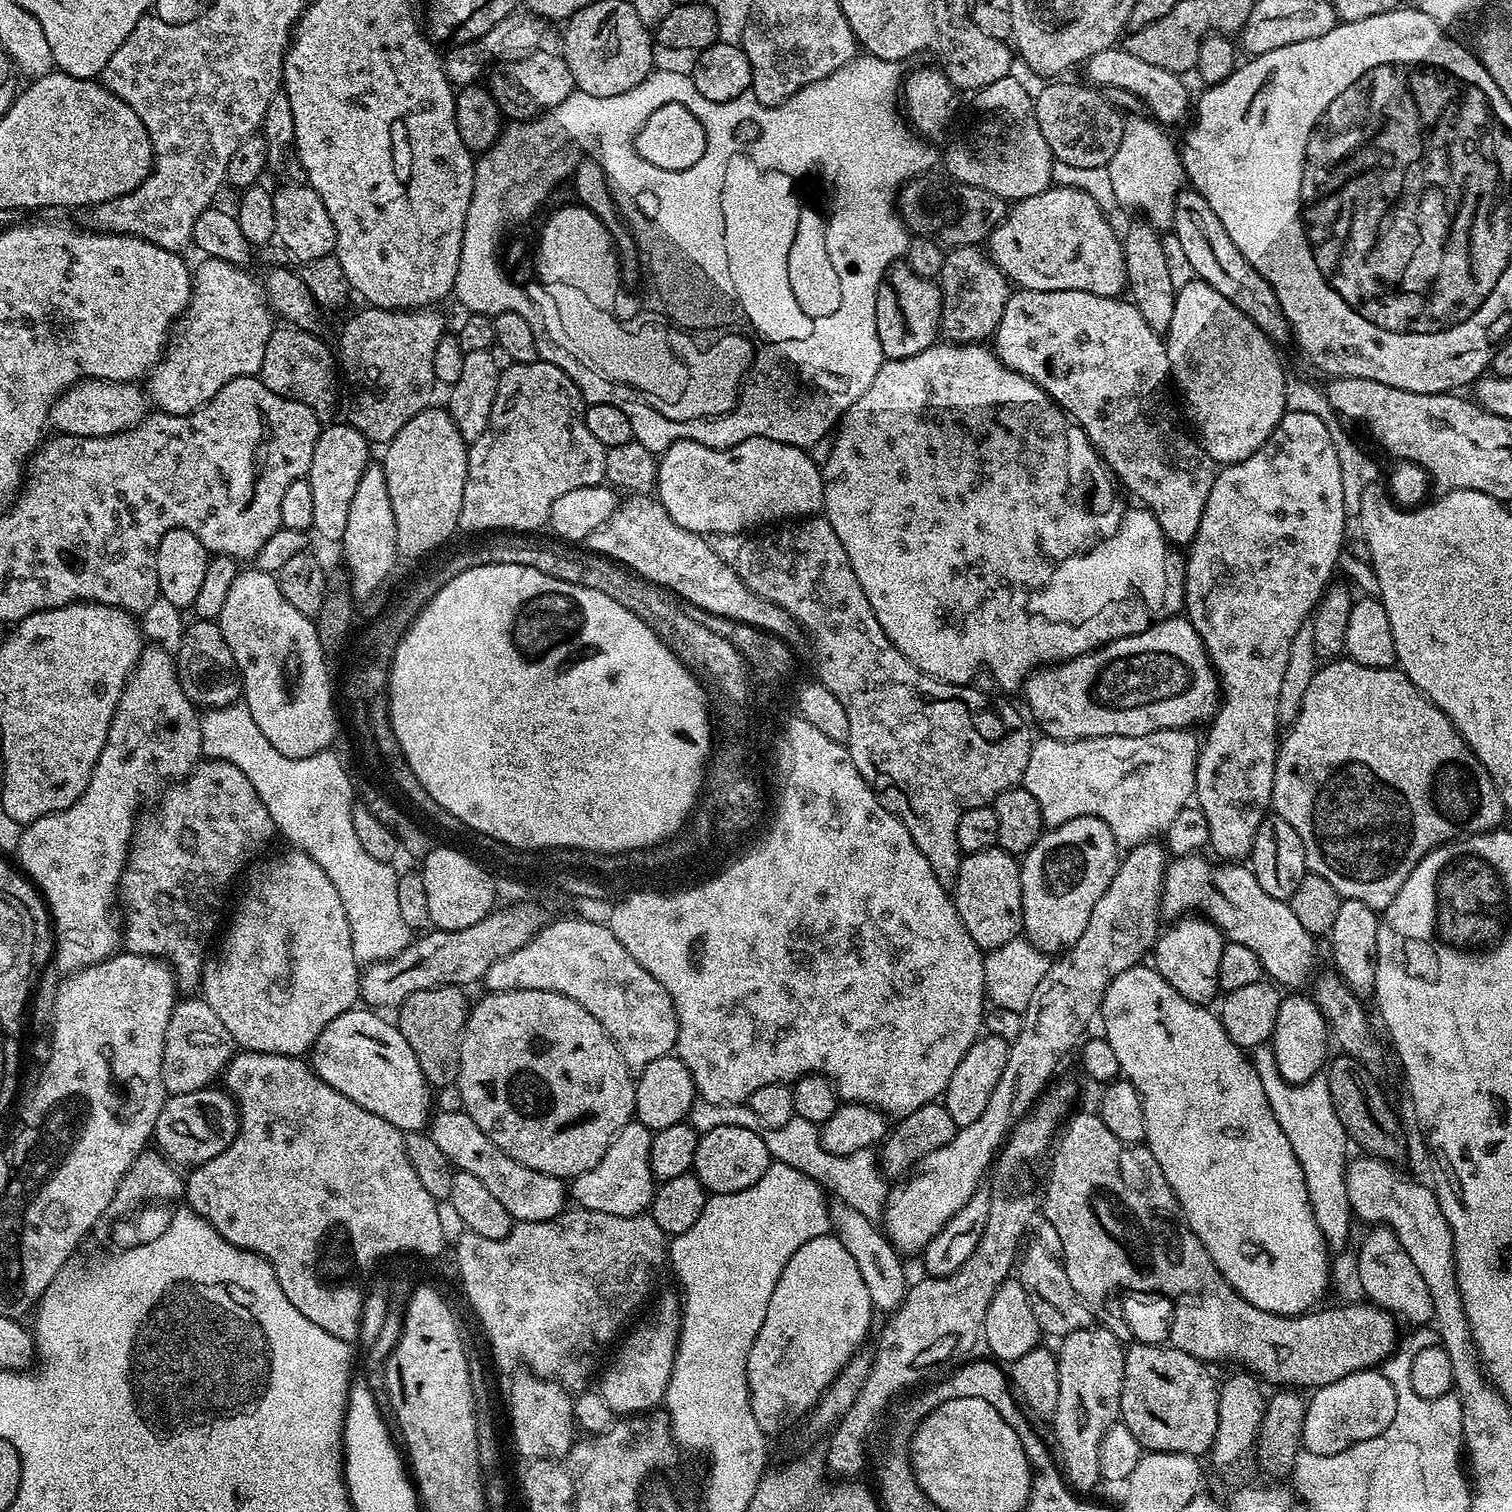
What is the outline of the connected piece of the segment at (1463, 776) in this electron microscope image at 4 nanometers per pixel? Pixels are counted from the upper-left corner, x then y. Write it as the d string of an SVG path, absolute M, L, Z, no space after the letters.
M1336 658L1325 666L1317 667L1315 674L1310 678L1310 686L1306 686L1304 697L1300 703L1300 713L1296 721L1283 733L1276 753L1276 769L1274 770L1274 786L1272 787L1271 807L1275 815L1286 818L1294 830L1298 830L1298 838L1302 838L1302 846L1306 850L1306 862L1311 875L1326 878L1334 890L1345 900L1366 902L1366 906L1383 910L1394 902L1398 890L1402 890L1402 882L1410 878L1414 866L1422 862L1428 853L1439 848L1441 844L1450 844L1466 836L1477 836L1483 832L1494 832L1505 823L1504 803L1482 762L1470 750L1470 746L1458 734L1458 730L1446 718L1434 702L1430 702L1410 682L1410 678L1399 667L1371 668L1362 666L1358 662L1347 658Z

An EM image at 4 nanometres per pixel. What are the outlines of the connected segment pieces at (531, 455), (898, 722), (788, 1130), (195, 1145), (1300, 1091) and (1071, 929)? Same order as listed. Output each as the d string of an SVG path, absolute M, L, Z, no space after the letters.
M536 359L534 362L525 364L512 364L509 369L500 374L498 386L494 394L494 406L490 410L490 422L486 430L477 440L468 444L468 465L466 466L466 490L462 490L462 510L460 511L459 531L463 532L486 532L485 534L495 533L497 530L503 530L505 533L523 533L532 534L537 530L535 528L544 528L548 522L550 506L562 498L562 494L567 494L570 490L578 490L582 486L594 486L595 484L604 484L606 474L606 450L594 434L590 434L586 427L586 418L584 409L586 405L580 396L578 386L565 374L563 368L554 366L550 362L542 359Z
M817 514L797 519L795 522L784 522L771 530L764 530L744 539L748 538L749 540L741 542L740 549L736 552L736 560L734 559L738 578L742 578L742 582L754 594L758 594L763 600L769 600L770 603L778 605L782 610L791 614L793 620L800 625L803 635L805 637L808 635L808 640L812 643L812 660L816 663L815 679L824 684L826 690L830 690L830 694L834 694L834 698L838 698L838 702L842 702L843 708L846 709L846 718L850 721L850 734L846 747L854 766L858 766L858 774L862 774L862 778L876 791L876 797L898 817L902 826L906 826L906 830L910 830L910 838L914 838L914 846L918 846L918 850L922 850L922 858L926 858L926 862L930 862L930 870L934 870L934 878L938 878L938 882L944 888L955 889L962 859L956 837L958 818L962 818L962 814L966 814L966 810L974 810L974 806L991 805L998 794L1002 794L1007 788L1017 787L1023 781L1026 762L1030 762L1030 750L1034 739L1034 732L1029 721L1027 719L1024 721L1020 717L1020 712L1014 705L1007 704L1004 700L995 700L994 697L972 688L973 686L947 684L941 680L935 680L933 676L925 676L923 672L919 672L902 654L902 650L898 650L898 646L894 646L894 642L890 642L890 638L886 638L866 594L862 594L862 586L858 586L858 578L854 578L850 558L846 558L846 550L842 546L842 542L838 542L838 534L834 534L834 526L830 526L830 522L823 515Z
M697 1098L690 1106L687 1123L691 1124L692 1129L698 1134L709 1132L718 1126L742 1126L742 1130L754 1130L754 1134L764 1138L766 1150L772 1155L773 1161L796 1167L816 1181L827 1193L833 1192L831 1195L835 1199L842 1201L846 1206L854 1206L858 1214L876 1218L884 1211L890 1184L884 1173L880 1171L877 1153L867 1148L854 1150L854 1154L830 1154L820 1145L820 1128L806 1122L806 1118L795 1116L790 1118L790 1122L786 1122L786 1126L778 1126L778 1130L770 1130L762 1126L762 1122L758 1122L754 1110L750 1110L747 1103L715 1104Z
M209 1086L202 1090L190 1090L190 1094L169 1095L165 1099L156 1119L154 1144L173 1165L191 1170L210 1162L210 1158L218 1158L218 1154L234 1142L239 1129L240 1110L236 1101L223 1087Z
M1269 1045L1253 1049L1252 1061L1270 1108L1278 1120L1278 1126L1282 1127L1282 1132L1289 1139L1295 1157L1302 1166L1315 1221L1322 1230L1329 1249L1340 1250L1345 1246L1350 1234L1350 1224L1354 1222L1345 1184L1348 1165L1346 1154L1350 1149L1350 1141L1337 1111L1334 1110L1328 1079L1317 1074L1308 1079L1306 1084L1287 1083L1278 1070L1277 1059Z
M1079 816L1041 835L1019 861L1022 932L1029 943L1045 954L1060 954L1082 938L1090 913L1116 873L1116 852L1118 845L1110 826L1097 816Z

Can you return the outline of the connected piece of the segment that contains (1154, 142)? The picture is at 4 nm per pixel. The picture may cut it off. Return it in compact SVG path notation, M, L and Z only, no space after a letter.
M1129 115L1124 121L1120 146L1106 167L1119 204L1132 212L1140 209L1140 214L1158 230L1171 227L1174 202L1186 184L1179 147L1165 132L1159 123L1149 117Z

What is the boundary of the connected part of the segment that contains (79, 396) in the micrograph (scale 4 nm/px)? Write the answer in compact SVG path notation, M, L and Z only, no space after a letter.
M79 380L51 401L48 419L57 433L65 436L109 436L141 424L150 412L150 397L139 383L116 384L112 380Z

